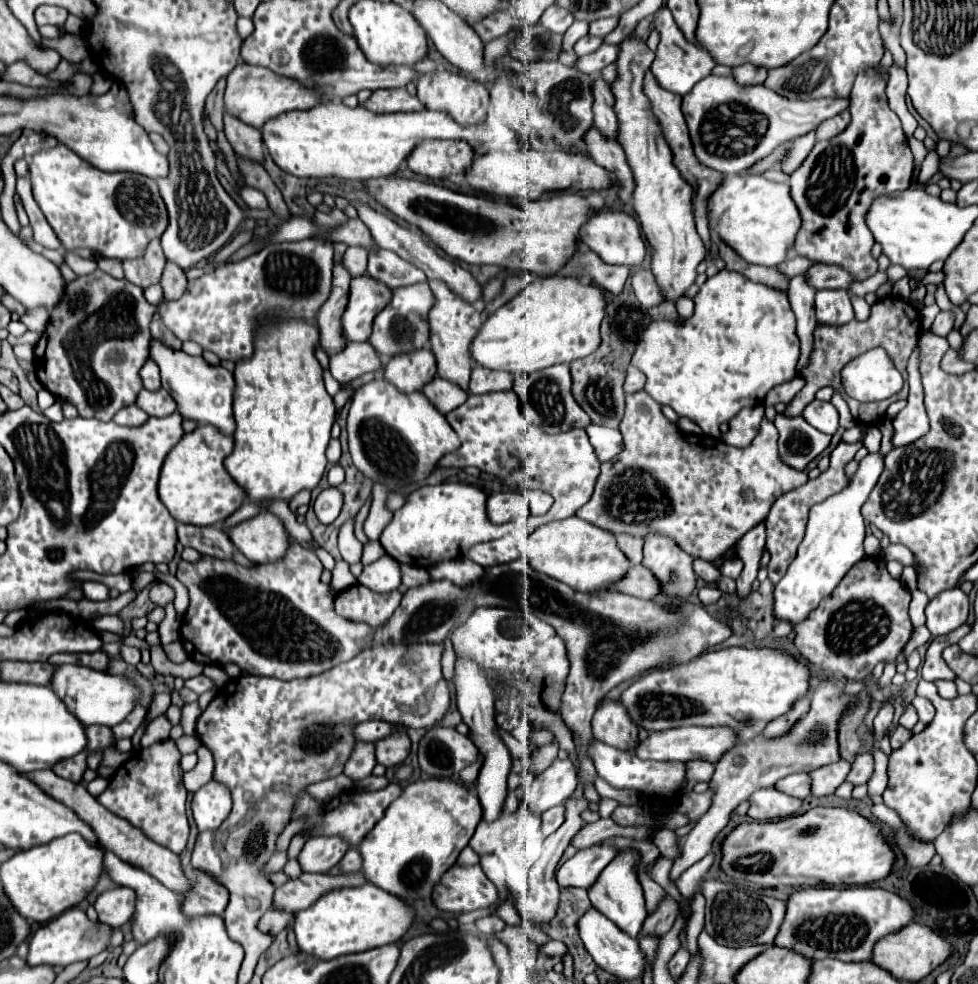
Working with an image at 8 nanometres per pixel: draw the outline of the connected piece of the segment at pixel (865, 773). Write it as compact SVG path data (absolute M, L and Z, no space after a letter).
M870 752L866 754L860 754L856 756L856 760L852 762L852 770L850 774L846 776L846 782L852 782L852 784L866 784L868 778L872 776L874 772L874 758Z

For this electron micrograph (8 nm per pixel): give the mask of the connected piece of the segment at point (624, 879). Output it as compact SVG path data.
M622 852L622 856L618 856L616 860L612 860L602 874L598 876L598 880L594 882L594 886L588 890L590 902L606 916L610 918L618 928L622 928L622 932L626 932L630 938L638 938L642 932L642 924L648 916L646 906L644 906L644 894L642 894L642 886L636 880L634 874L634 858L630 856L630 852Z

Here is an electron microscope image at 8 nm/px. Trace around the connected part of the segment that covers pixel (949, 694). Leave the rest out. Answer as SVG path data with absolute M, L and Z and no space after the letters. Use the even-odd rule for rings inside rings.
M936 680L934 682L938 686L938 694L942 698L954 698L958 692L956 692L956 684L950 682L950 680Z

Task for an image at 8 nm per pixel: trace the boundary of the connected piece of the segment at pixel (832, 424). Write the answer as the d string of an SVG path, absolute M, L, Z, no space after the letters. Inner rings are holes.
M812 400L806 408L804 408L804 420L814 426L820 432L826 434L834 434L838 430L838 410L830 404L830 402L820 402L820 400Z

